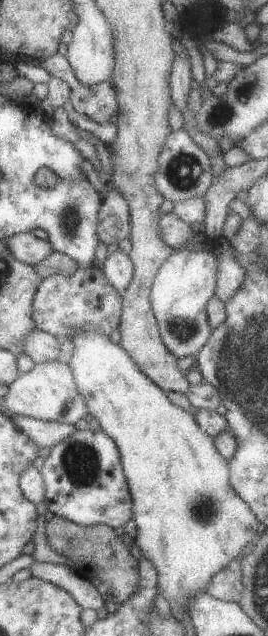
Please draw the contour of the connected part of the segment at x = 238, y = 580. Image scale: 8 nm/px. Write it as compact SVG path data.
M240 558L231 561L223 570L220 570L207 585L209 595L226 603L238 603L243 591Z

